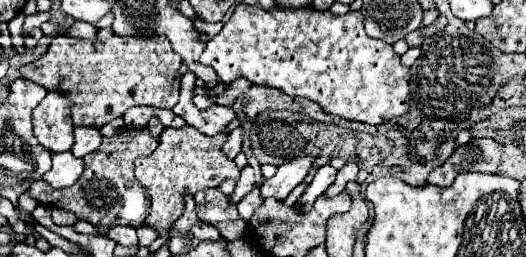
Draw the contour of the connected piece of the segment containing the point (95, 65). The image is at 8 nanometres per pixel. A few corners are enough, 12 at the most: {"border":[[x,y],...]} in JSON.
{"border":[[60,35],[20,73],[72,99],[74,125],[172,109],[166,37]]}

